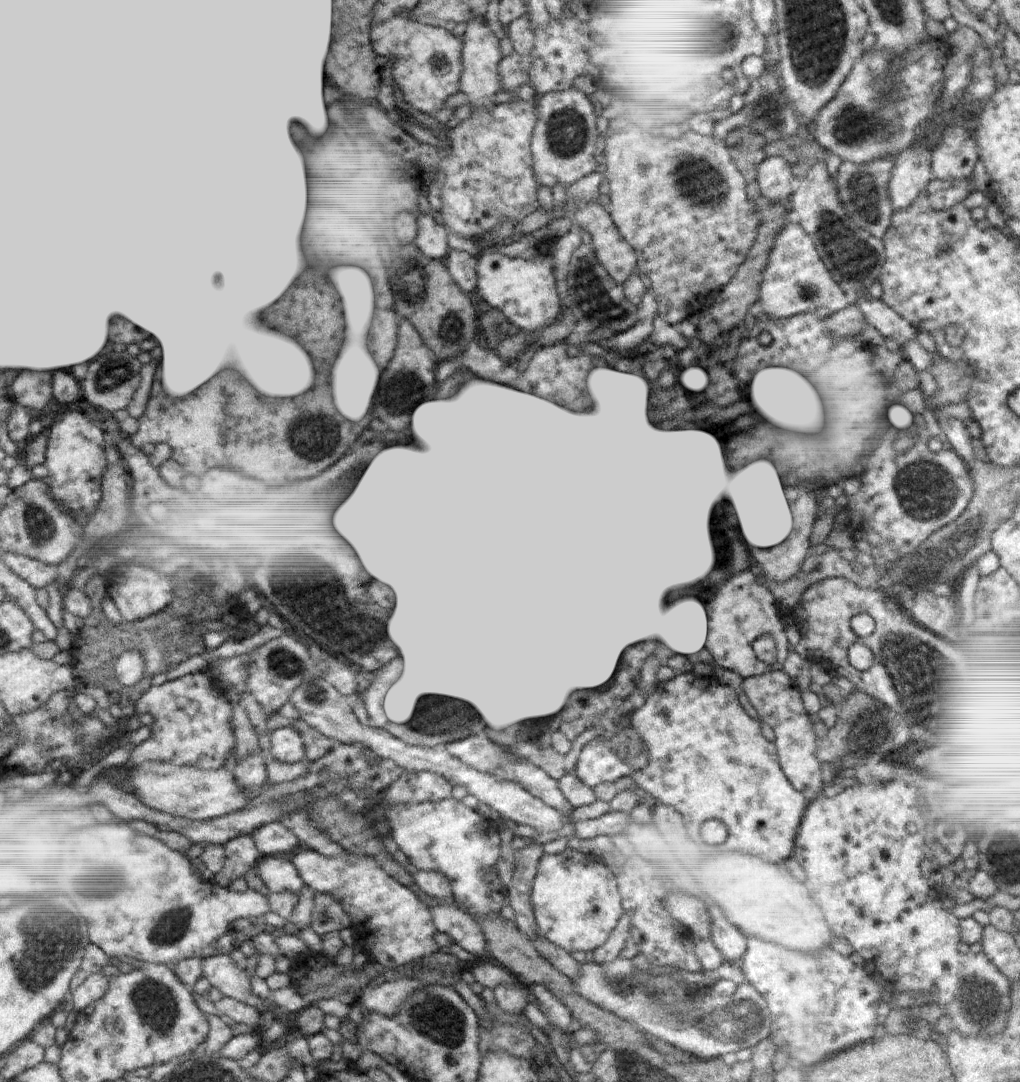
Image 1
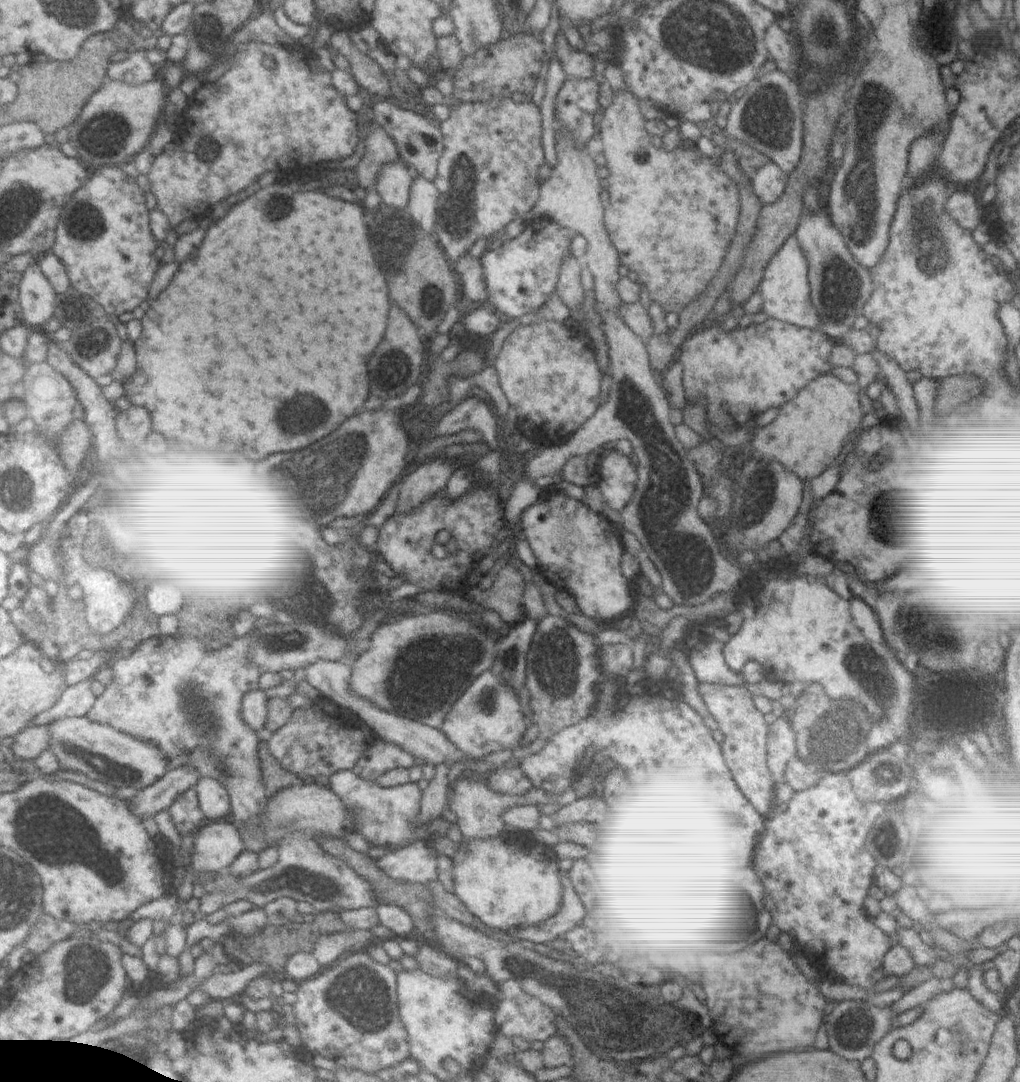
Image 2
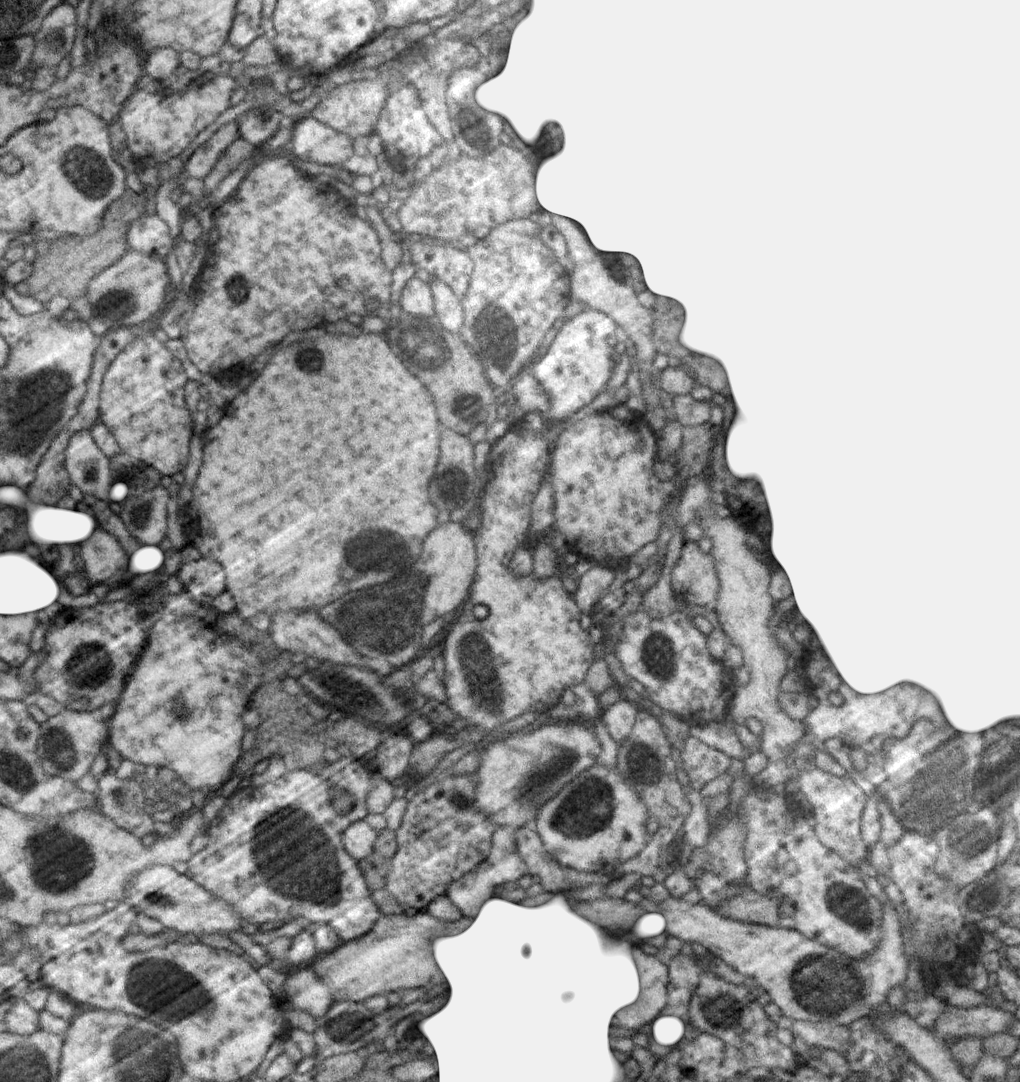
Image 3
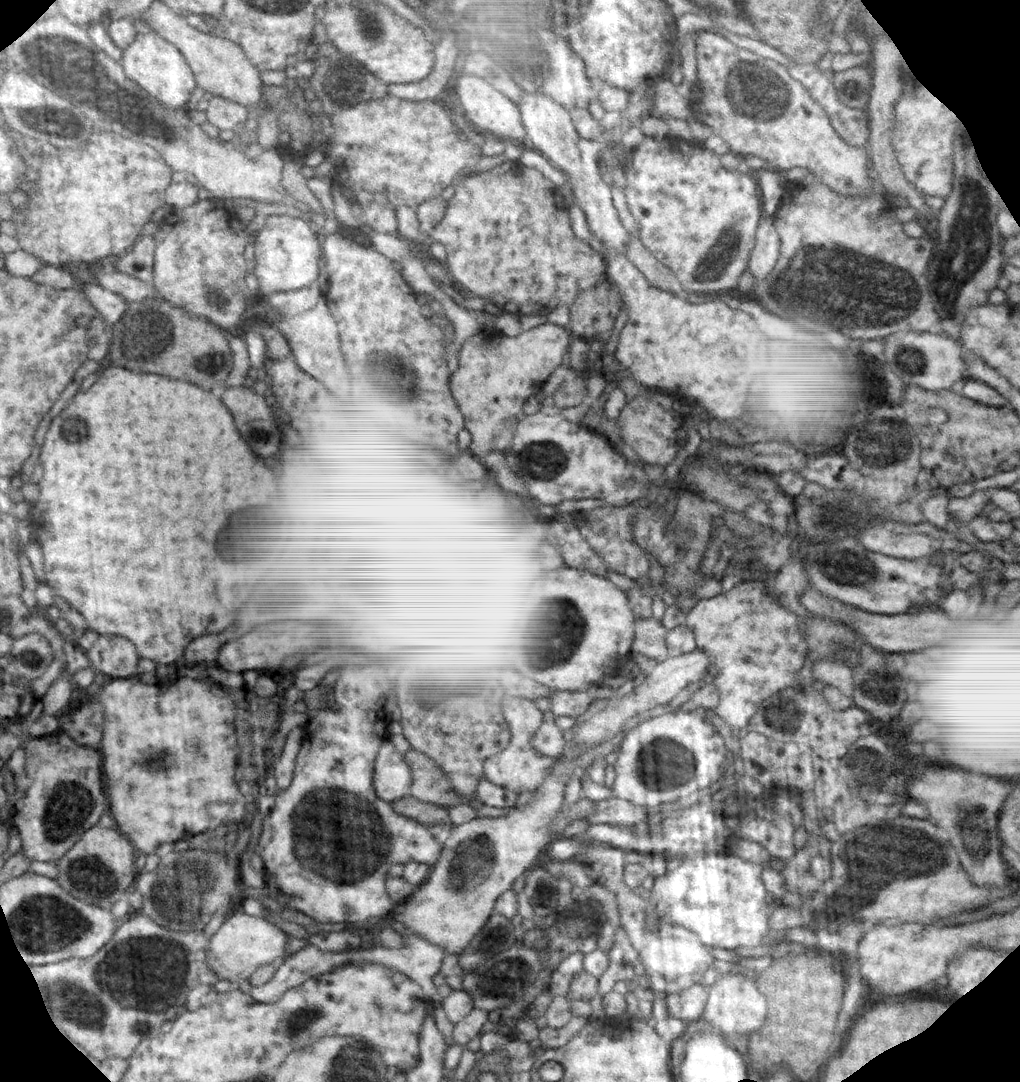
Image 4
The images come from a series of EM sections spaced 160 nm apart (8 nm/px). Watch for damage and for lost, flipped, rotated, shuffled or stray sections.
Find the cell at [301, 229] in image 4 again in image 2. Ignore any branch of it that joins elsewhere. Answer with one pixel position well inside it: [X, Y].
[521, 273]

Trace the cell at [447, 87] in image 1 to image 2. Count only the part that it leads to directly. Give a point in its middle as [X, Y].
[403, 17]

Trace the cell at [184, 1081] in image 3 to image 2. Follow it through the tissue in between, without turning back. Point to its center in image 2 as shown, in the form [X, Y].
[48, 932]

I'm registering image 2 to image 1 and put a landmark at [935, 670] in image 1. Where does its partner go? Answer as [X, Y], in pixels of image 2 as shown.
[892, 690]

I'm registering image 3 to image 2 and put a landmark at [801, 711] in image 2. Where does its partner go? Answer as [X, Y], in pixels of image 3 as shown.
[892, 780]

